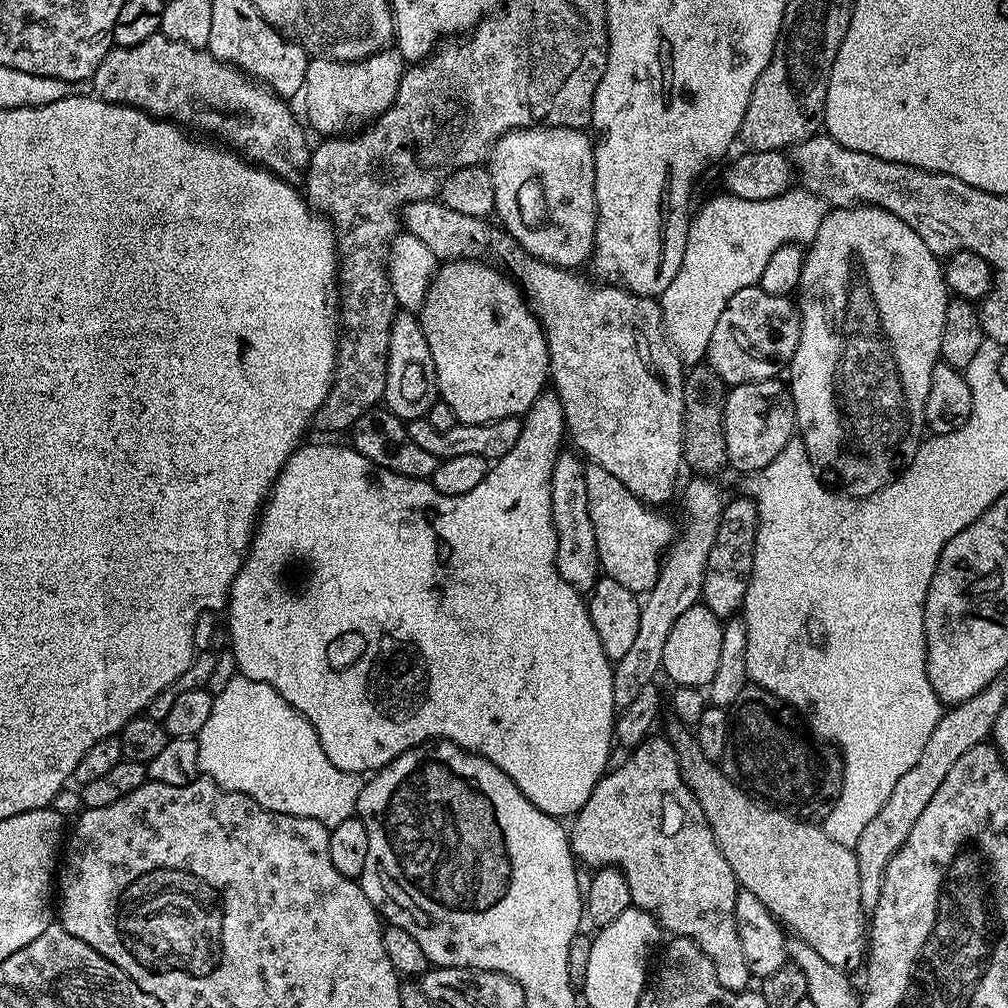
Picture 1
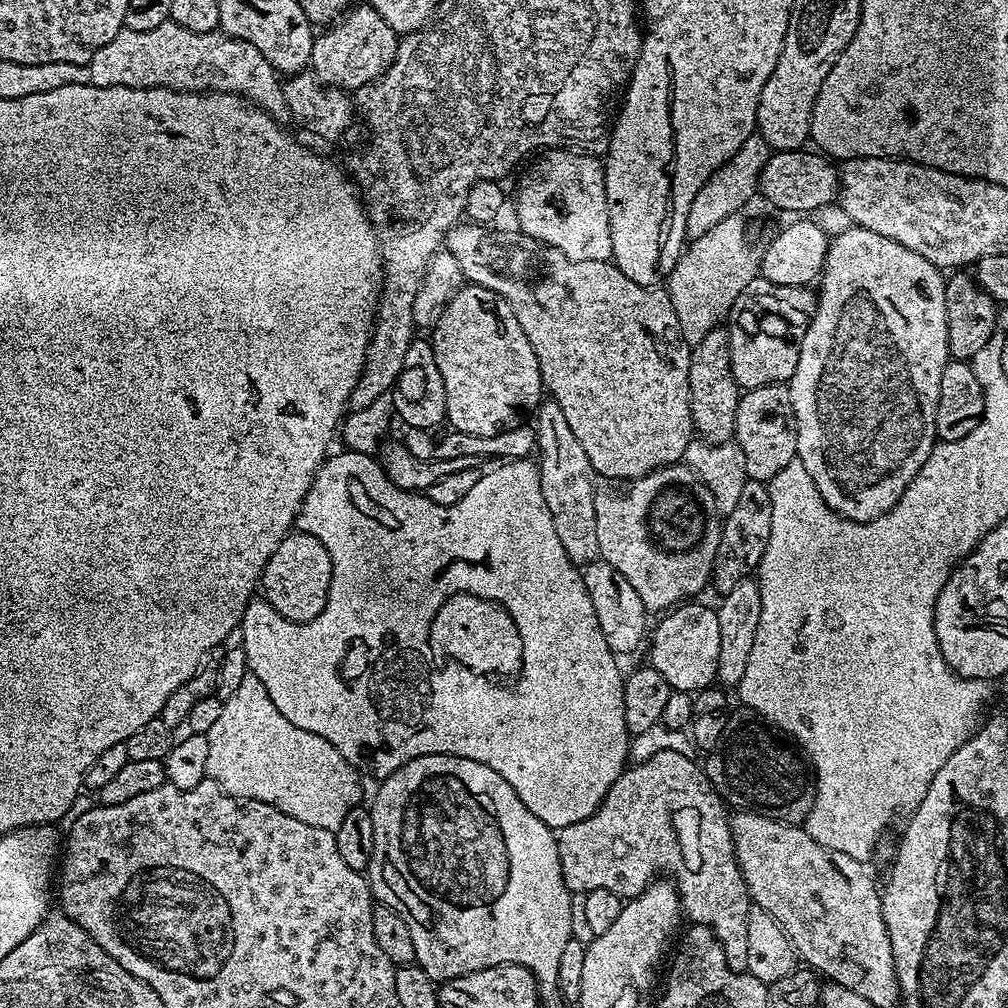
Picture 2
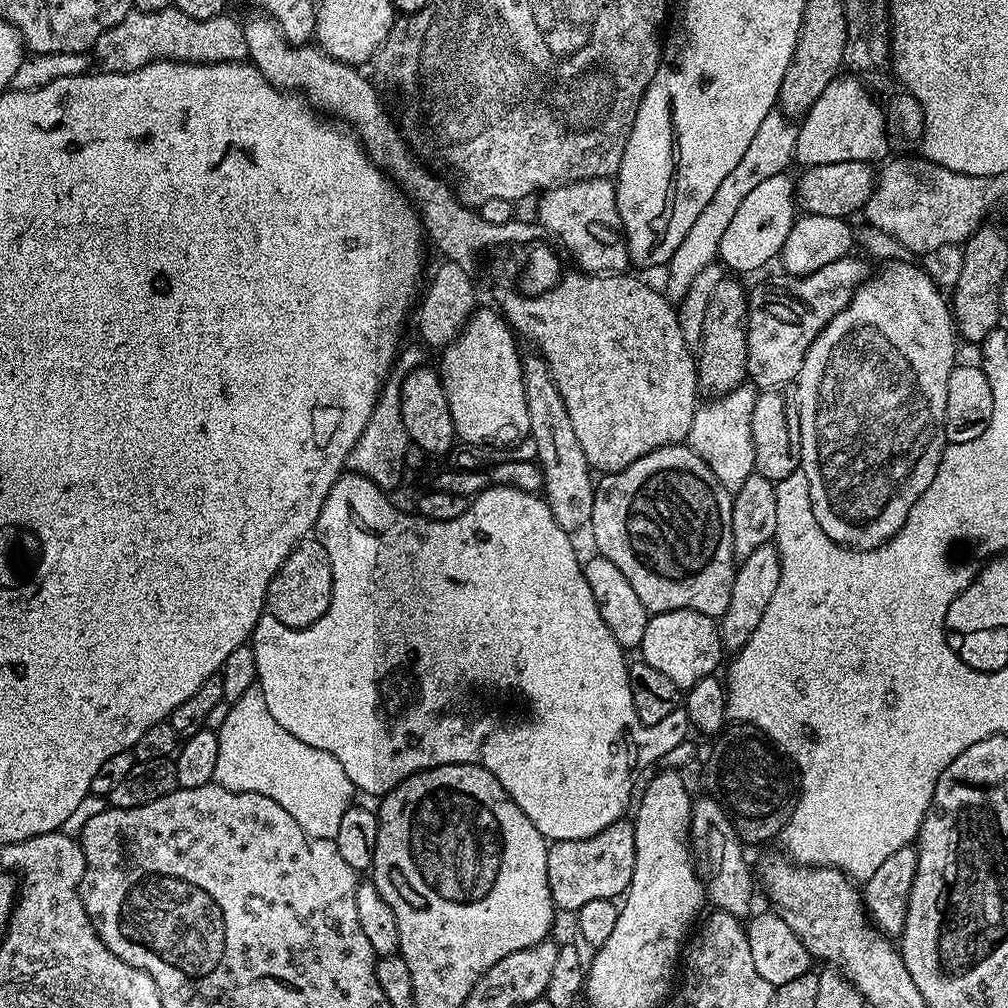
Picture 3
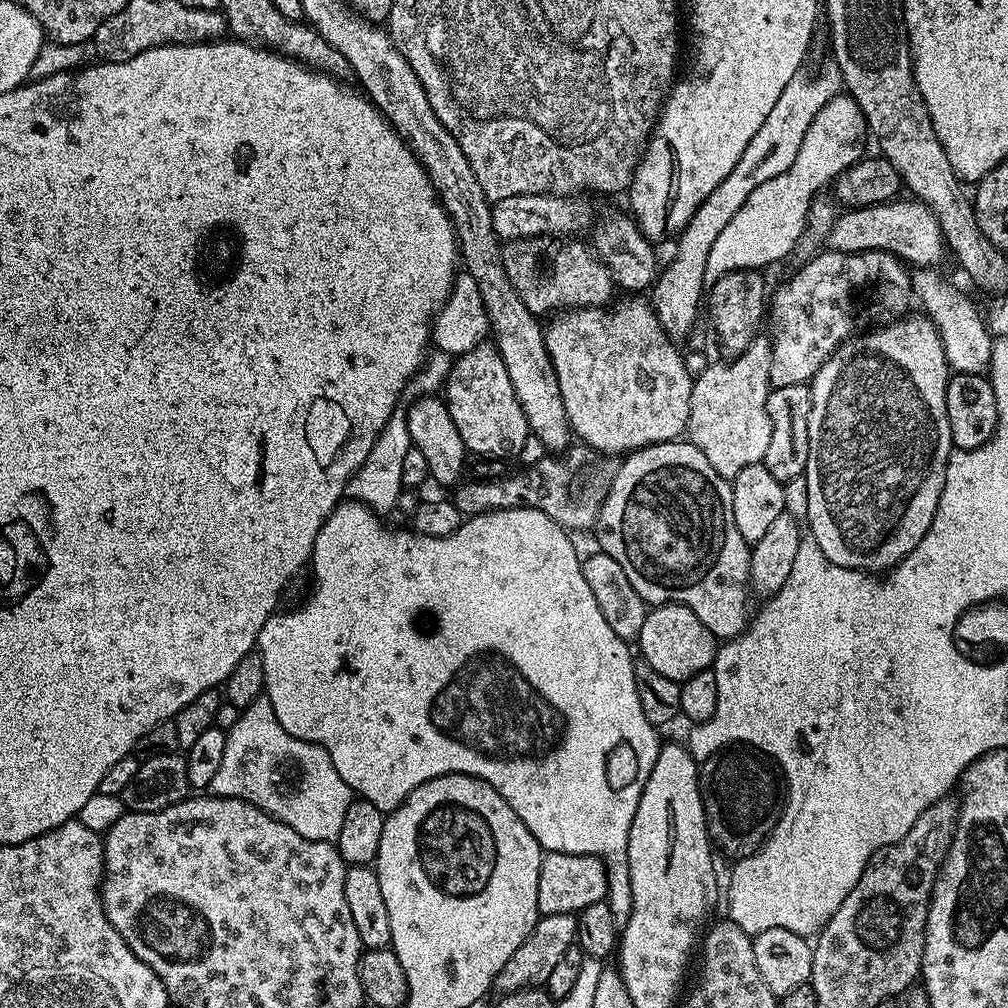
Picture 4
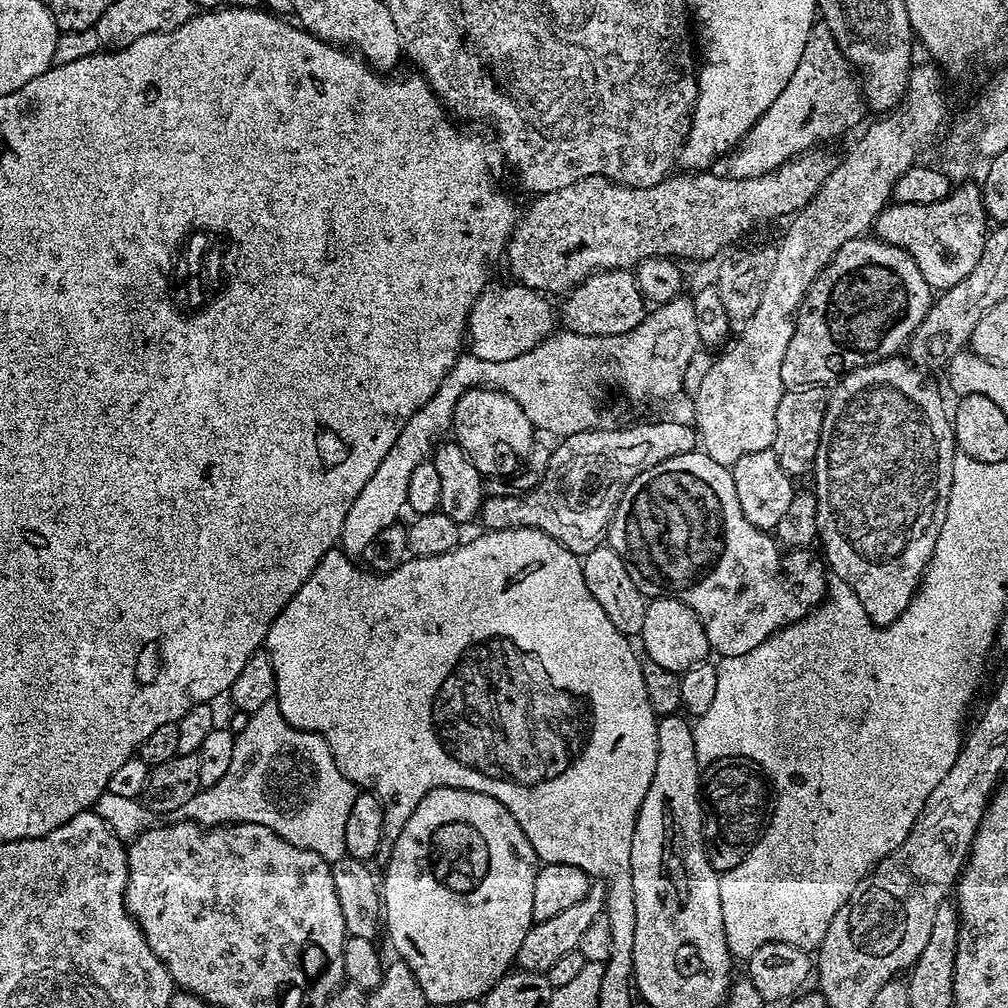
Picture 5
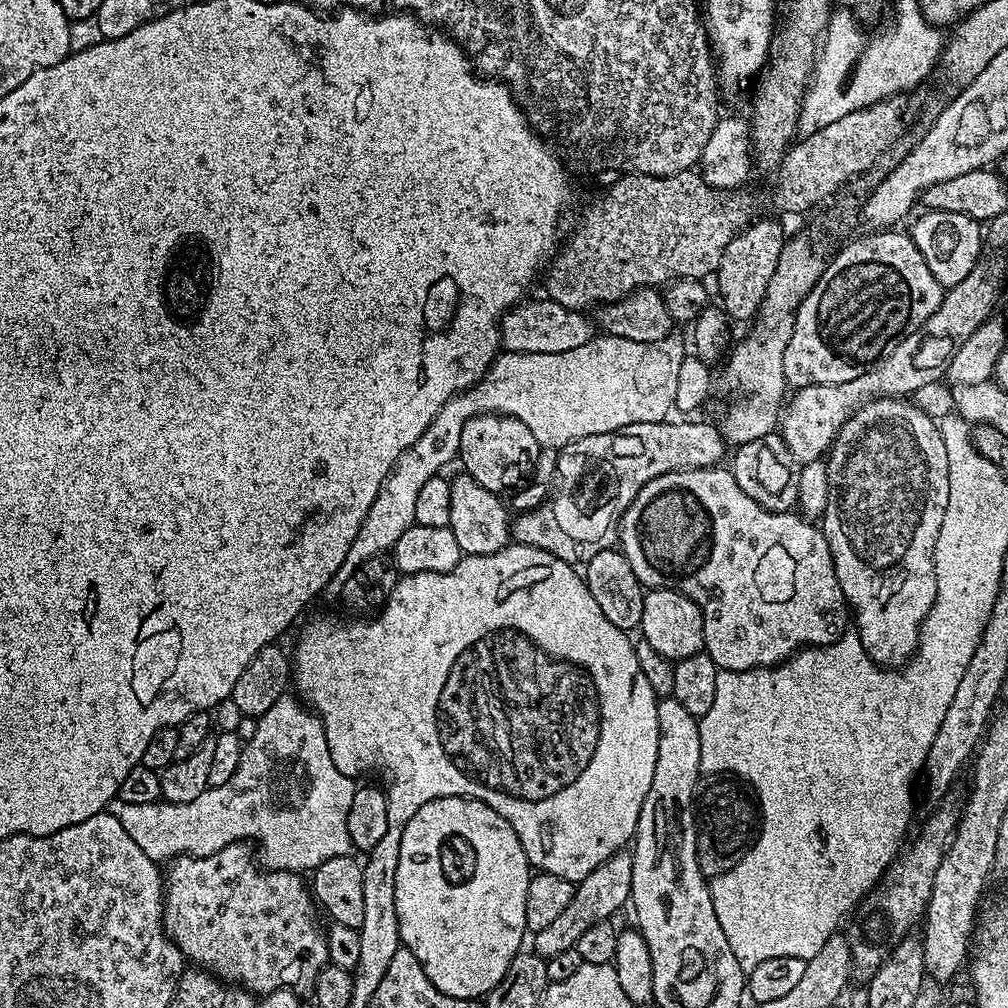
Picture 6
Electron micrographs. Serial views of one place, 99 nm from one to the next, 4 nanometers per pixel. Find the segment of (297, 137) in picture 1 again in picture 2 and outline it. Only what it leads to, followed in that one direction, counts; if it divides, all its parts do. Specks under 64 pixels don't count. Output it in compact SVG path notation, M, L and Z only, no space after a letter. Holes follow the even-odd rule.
M174 21L162 22L162 26L154 26L154 30L130 30L121 28L120 32L94 58L88 63L90 70L90 84L98 86L130 86L131 88L169 88L175 92L234 92L244 97L249 104L254 104L267 112L275 120L281 122L289 119L286 98L283 97L281 81L278 73L266 58L262 58L250 42L242 42L233 36L226 36L223 32L194 32L186 30L184 26L178 26Z

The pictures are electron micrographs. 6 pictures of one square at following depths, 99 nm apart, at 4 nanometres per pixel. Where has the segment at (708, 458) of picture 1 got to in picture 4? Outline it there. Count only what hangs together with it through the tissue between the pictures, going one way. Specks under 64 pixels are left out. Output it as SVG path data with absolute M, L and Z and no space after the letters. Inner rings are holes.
M747 268L727 272L711 281L710 291L706 296L706 312L712 315L711 331L714 333L714 340L720 343L721 350L725 352L725 357L742 354L742 350L746 350L746 346L750 346L752 339L761 331L760 323L763 322L764 316L766 320L764 275L763 271Z

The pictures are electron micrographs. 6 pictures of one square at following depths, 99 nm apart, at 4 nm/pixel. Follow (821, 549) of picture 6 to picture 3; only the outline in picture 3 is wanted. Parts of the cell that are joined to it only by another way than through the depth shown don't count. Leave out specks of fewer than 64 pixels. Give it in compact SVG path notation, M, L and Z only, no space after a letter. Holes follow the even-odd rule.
M683 443L662 446L642 458L638 458L638 462L630 462L630 466L626 466L621 472L610 472L599 477L594 488L594 506L590 521L592 540L596 543L595 551L601 556L610 558L610 562L614 562L614 566L618 566L618 570L622 570L622 574L626 574L630 586L634 586L634 594L638 594L638 598L642 598L642 606L646 606L649 613L689 608L698 610L707 616L719 618L726 610L726 606L730 604L730 590L734 586L738 567L738 558L734 554L732 545L732 497L733 493L728 492L726 486L722 486L722 482L718 482L718 478L714 478L710 466L706 466L706 462L702 462L702 458L698 458L698 454L694 454L691 448Z

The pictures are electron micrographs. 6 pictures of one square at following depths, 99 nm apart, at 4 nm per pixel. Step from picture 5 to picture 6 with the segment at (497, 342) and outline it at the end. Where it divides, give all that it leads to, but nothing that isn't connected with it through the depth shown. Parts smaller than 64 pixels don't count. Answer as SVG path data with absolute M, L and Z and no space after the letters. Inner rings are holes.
M528 298L504 313L500 320L500 343L510 352L562 354L562 350L575 350L578 346L586 346L586 342L592 340L594 324L586 317L584 312L563 308L558 302L547 298Z

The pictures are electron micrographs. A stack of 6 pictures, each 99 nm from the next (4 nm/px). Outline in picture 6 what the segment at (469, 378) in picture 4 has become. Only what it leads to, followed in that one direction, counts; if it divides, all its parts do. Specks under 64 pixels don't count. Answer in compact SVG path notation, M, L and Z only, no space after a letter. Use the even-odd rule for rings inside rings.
M484 413L470 418L466 426L462 426L458 460L464 463L463 471L474 478L478 486L484 486L486 490L497 494L505 494L535 473L540 449L534 434L530 434L530 430L522 426L518 418Z

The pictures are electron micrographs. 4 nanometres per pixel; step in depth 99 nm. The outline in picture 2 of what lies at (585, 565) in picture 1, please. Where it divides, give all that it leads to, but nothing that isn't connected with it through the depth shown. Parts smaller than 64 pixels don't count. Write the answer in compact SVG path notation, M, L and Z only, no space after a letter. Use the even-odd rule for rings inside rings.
M541 399L535 416L535 451L538 453L542 498L546 498L546 510L550 510L550 518L554 518L558 542L562 542L562 550L566 550L566 558L570 558L572 564L593 564L600 559L600 547L598 522L594 519L594 494L598 480L590 466L590 458L586 458L582 442L574 438L574 430L570 430L570 422L566 422L566 414L562 414L562 406L558 406L556 400Z

